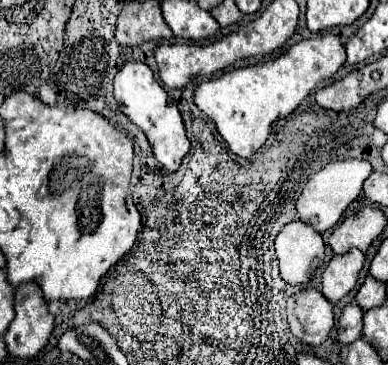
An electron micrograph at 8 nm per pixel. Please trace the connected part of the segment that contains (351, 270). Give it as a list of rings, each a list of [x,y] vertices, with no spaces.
[[[349,250],[343,256],[333,256],[323,272],[323,280],[321,280],[323,296],[329,302],[337,304],[349,290],[355,288],[363,262],[365,258],[359,250]]]

